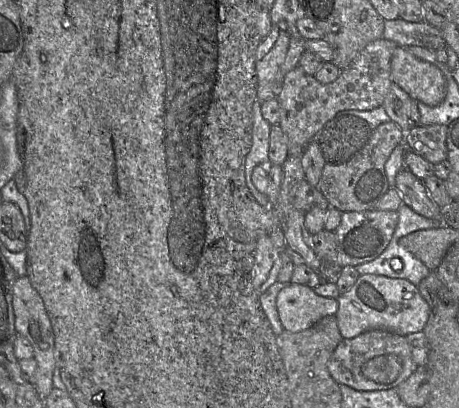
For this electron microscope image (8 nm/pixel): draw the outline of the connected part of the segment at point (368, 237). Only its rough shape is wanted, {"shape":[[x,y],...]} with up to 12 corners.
{"shape":[[397,211],[342,212],[338,262],[376,259],[398,224]]}

